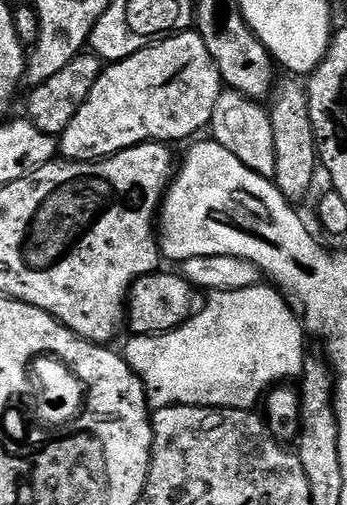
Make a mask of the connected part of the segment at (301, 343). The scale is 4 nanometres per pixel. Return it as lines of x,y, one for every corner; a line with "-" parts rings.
265,287
214,292
206,299
209,301
202,312
194,311
185,323
170,332
129,338
125,348
123,347
123,355
133,373
143,382
145,398
149,401
150,409
169,408
173,404
190,404
193,408
253,410
262,403
263,397
274,386
282,382
296,381
304,373
307,363
307,333
298,313
293,311
276,287

